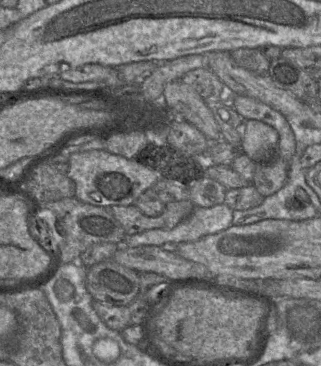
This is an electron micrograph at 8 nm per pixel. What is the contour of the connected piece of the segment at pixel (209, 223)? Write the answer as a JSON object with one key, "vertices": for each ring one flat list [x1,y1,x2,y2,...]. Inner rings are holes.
{"vertices":[[225,203,209,208,195,206,193,212,173,229,151,229,125,237,124,247,174,247,193,242,206,235,226,230,233,225,233,210]]}

